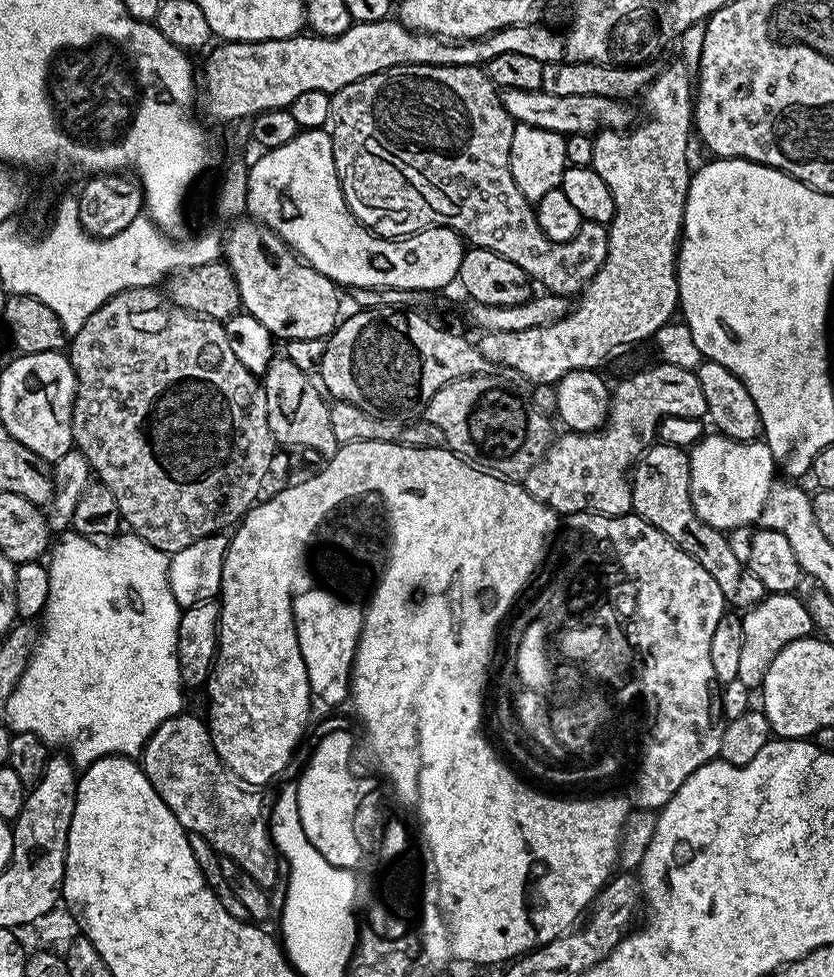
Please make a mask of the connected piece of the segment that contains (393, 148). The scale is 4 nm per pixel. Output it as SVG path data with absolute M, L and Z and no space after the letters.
M394 66L390 70L382 70L378 74L370 74L370 78L362 78L358 82L350 82L350 86L342 86L342 90L331 93L330 114L327 127L332 137L332 149L334 150L334 162L340 184L343 186L343 196L346 198L348 209L355 214L356 219L368 228L369 231L384 239L401 239L405 236L420 232L424 228L446 227L461 233L461 237L473 247L493 250L502 258L521 268L532 282L541 280L547 291L556 293L565 298L579 293L584 285L596 276L597 270L605 261L608 253L608 231L605 225L581 221L578 233L572 240L552 244L550 238L542 234L542 230L536 221L536 209L518 190L514 178L510 174L510 142L514 121L511 114L504 109L504 101L501 93L493 84L487 71L480 66Z

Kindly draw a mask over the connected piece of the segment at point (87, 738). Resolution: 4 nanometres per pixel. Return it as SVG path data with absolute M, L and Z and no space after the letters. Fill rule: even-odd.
M69 531L67 534L59 537L60 545L53 547L50 552L52 561L47 561L46 567L50 574L50 594L48 595L48 605L44 608L42 613L42 620L45 620L45 624L41 625L39 636L37 637L36 647L33 649L31 656L29 656L28 662L25 665L24 672L20 676L19 682L16 684L16 688L11 692L10 698L7 699L4 705L4 711L8 718L7 725L15 732L24 732L37 734L44 742L50 746L64 746L68 749L69 757L73 764L77 766L87 766L95 762L95 760L101 760L103 756L131 756L133 758L139 757L143 753L144 747L148 745L149 738L154 734L154 730L158 730L158 726L162 726L162 722L166 722L170 718L181 715L182 709L180 708L184 704L185 693L182 691L182 685L180 682L180 671L178 670L178 654L176 653L176 647L178 646L178 622L180 621L180 613L182 611L179 602L174 598L174 594L170 590L170 582L168 581L168 562L170 559L169 553L158 550L154 546L150 546L150 542L146 542L141 536L135 534L120 534L115 537L114 542L109 548L103 548L103 543L95 540L90 540L86 536L79 536L77 532Z

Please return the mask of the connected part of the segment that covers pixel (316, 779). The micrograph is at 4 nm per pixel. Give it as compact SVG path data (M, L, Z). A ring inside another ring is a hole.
M336 728L317 739L313 756L306 766L304 783L296 787L295 813L302 822L303 833L318 854L334 867L356 864L360 860L360 848L352 836L352 812L356 812L356 800L360 800L360 784L356 784L357 773L352 769L352 736L344 728Z

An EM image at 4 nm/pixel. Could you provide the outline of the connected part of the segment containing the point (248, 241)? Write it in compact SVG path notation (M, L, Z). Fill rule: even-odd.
M240 218L229 228L228 237L222 240L222 260L234 274L241 309L262 322L280 342L331 336L342 316L338 285L305 264L283 238L260 221Z

